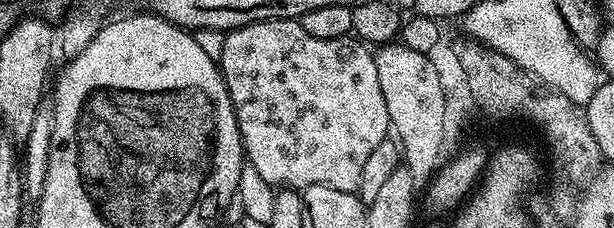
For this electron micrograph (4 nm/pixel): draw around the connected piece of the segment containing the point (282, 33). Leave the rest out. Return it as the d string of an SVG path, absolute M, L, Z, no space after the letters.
M275 20L274 22L258 22L250 26L242 26L225 35L225 45L218 67L223 75L224 84L232 99L236 111L236 121L240 137L244 143L244 155L247 163L258 170L262 178L273 186L283 186L285 189L303 190L321 184L330 186L334 190L343 192L356 192L362 182L362 169L370 158L370 153L378 147L378 142L389 139L390 125L387 114L386 101L382 96L381 83L378 82L378 71L375 58L369 45L356 38L343 40L327 40L314 38L302 30L299 20Z

